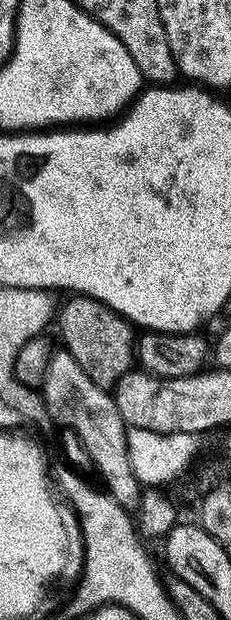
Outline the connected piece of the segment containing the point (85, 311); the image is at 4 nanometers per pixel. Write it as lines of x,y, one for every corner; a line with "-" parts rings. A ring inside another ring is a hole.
75,295
60,306
57,327
65,343
66,352
76,359
85,374
101,389
114,390
136,362
137,331
124,317
89,297

